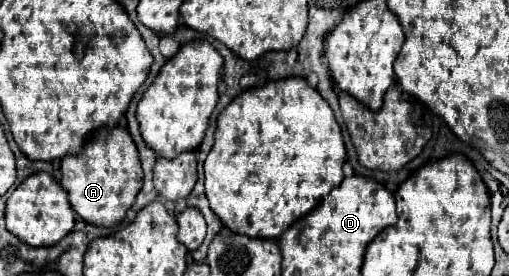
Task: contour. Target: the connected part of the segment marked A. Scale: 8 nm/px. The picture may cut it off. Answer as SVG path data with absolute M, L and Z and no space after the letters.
M123 127L99 129L91 135L79 155L61 161L61 187L69 195L73 211L91 225L113 227L121 223L143 187L143 169L135 141Z

